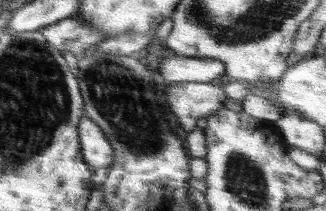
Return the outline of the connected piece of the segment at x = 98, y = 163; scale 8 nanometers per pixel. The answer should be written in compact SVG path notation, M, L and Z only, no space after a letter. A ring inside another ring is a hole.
M87 116L80 119L78 140L83 161L91 168L107 168L113 163L113 150L107 142L107 138L99 126Z

